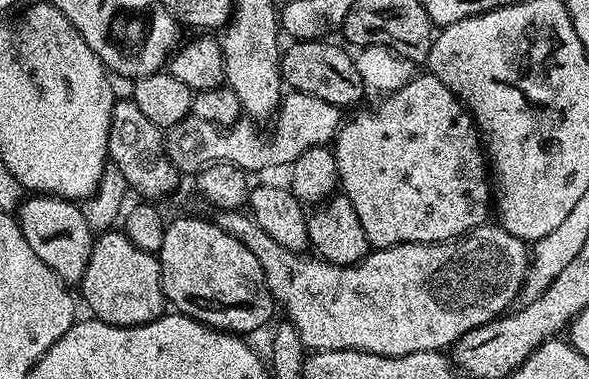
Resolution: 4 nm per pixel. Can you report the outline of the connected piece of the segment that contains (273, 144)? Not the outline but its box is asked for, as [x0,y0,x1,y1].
[165,90,345,176]

